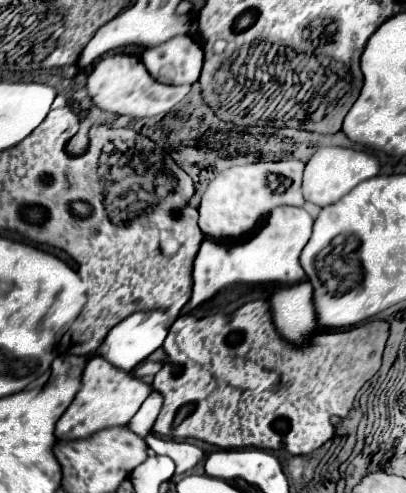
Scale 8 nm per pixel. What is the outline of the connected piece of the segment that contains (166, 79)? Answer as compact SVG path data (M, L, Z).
M181 36L177 40L171 40L169 44L163 44L163 48L145 50L141 58L143 58L143 64L147 66L149 74L155 76L163 84L195 84L199 80L201 68L203 68L203 48L191 36Z

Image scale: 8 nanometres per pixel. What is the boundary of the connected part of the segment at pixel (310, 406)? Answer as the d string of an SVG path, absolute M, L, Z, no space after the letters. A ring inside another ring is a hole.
M267 300L247 302L231 318L225 318L223 314L213 314L205 318L195 318L191 314L179 316L163 342L169 364L165 364L153 378L153 388L159 390L165 398L163 410L153 426L153 434L181 440L195 438L225 450L277 450L279 432L285 432L283 440L287 452L295 456L311 454L335 436L331 416L349 416L349 412L353 410L355 394L381 368L383 348L385 344L365 344L365 340L361 340L361 326L341 332L327 332L317 336L317 340L311 342L311 346L307 348L293 348L291 342L285 342L273 326L273 314ZM265 370L277 372L279 384L275 388L263 386ZM179 412L185 412L185 418L173 428L175 416Z

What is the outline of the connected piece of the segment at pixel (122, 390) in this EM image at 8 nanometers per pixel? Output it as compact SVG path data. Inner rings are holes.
M93 356L85 364L81 380L83 380L81 390L77 392L75 400L57 422L57 430L55 430L57 440L83 440L83 438L93 436L99 430L125 426L135 416L145 396L151 392L151 384L145 384L143 380L113 368L101 356Z

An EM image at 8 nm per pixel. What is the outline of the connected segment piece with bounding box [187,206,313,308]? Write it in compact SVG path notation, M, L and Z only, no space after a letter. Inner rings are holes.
M295 206L275 208L265 226L251 238L233 246L221 246L213 240L203 240L193 264L193 294L187 302L189 308L197 308L217 292L239 284L281 284L291 286L303 282L307 276L299 264L299 254L309 242L313 232L313 218Z

